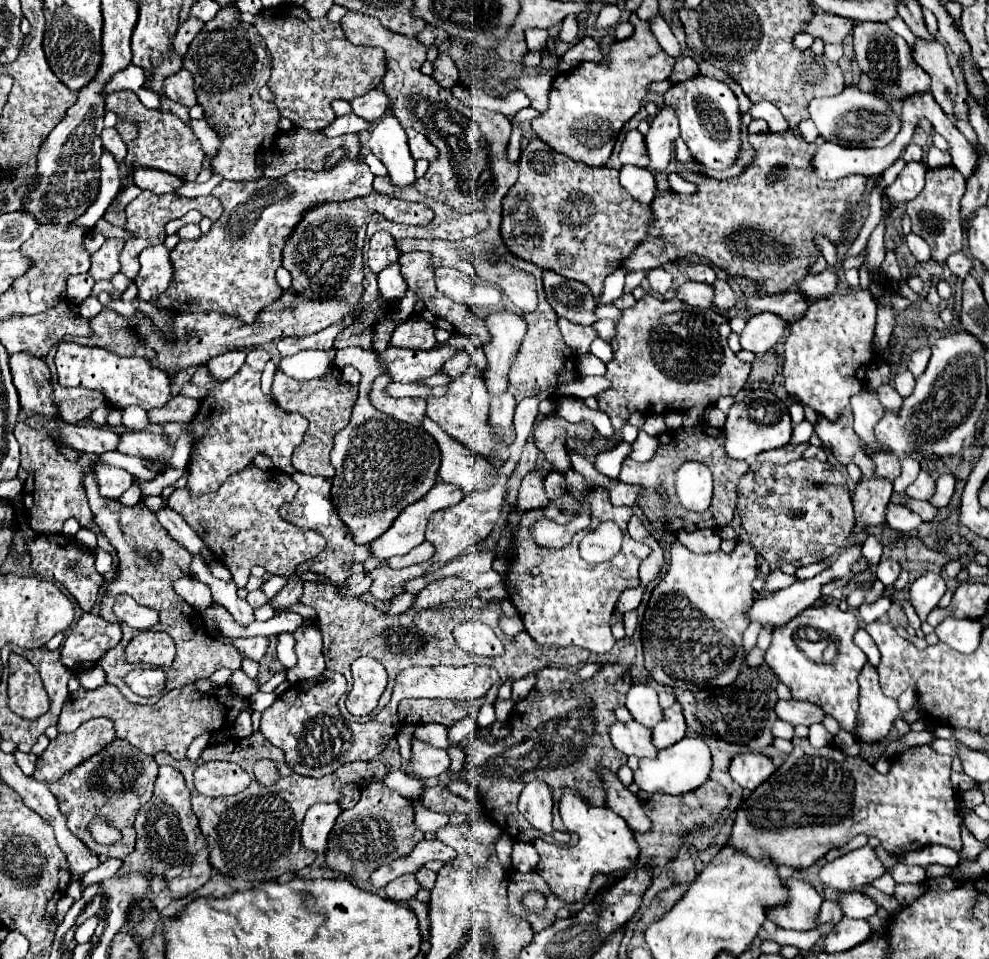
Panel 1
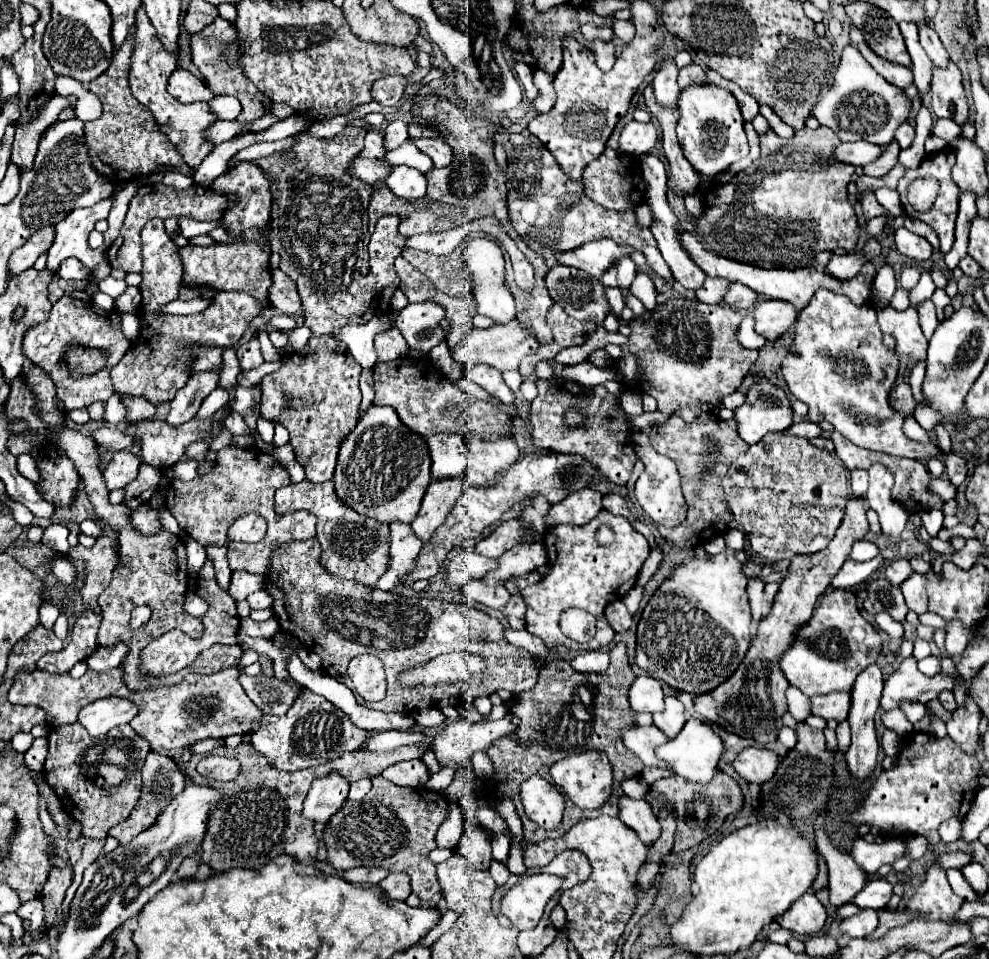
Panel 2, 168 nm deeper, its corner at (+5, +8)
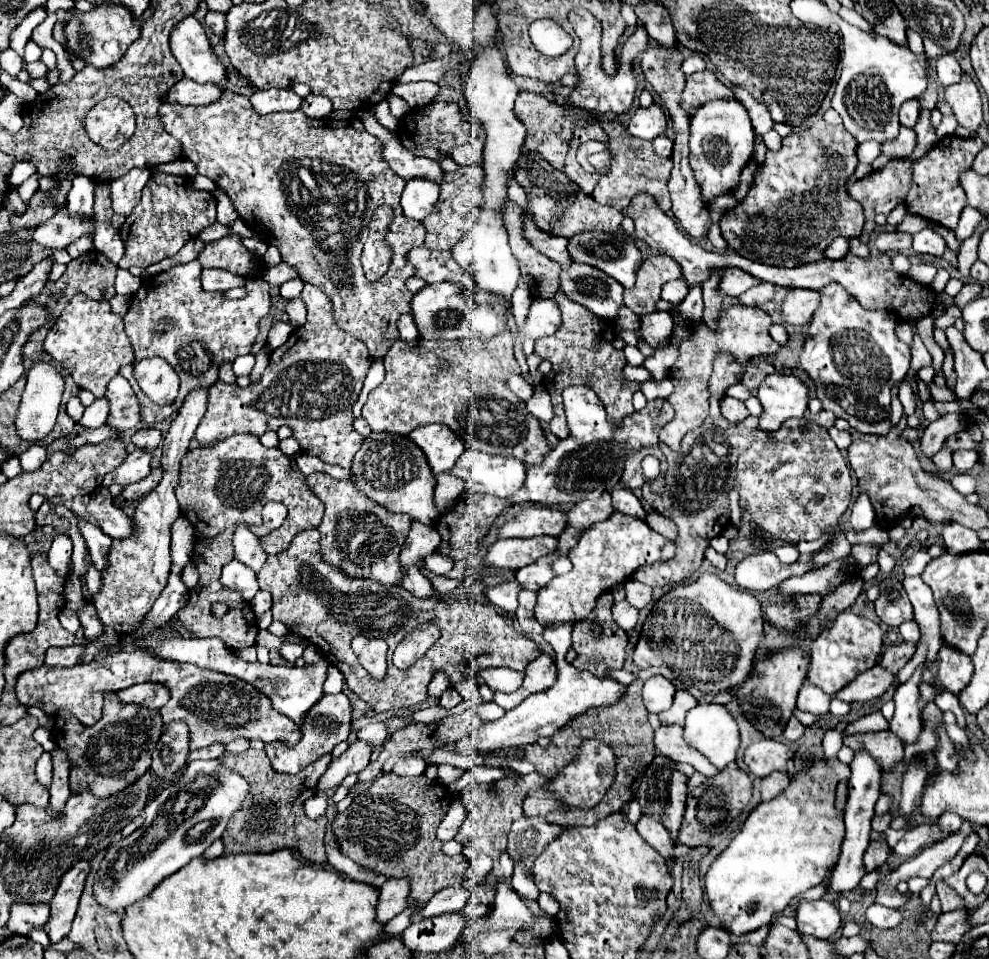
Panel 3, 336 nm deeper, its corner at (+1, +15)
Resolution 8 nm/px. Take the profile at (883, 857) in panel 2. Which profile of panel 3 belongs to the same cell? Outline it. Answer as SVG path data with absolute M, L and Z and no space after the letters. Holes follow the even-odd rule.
M924 823L908 831L904 839L900 839L898 845L894 847L894 853L900 857L912 857L912 855L918 855L926 845L938 843L942 839L944 839L944 833L940 831L938 823Z

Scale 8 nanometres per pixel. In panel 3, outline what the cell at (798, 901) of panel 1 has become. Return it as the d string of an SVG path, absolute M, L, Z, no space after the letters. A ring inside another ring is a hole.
M824 899L802 901L796 913L796 921L802 935L812 935L816 939L832 939L842 927L838 909Z

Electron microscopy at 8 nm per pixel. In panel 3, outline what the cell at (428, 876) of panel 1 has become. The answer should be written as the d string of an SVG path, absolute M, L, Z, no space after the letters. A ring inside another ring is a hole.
M386 773L366 793L354 797L346 813L338 813L332 829L340 851L354 863L388 879L408 879L408 909L416 909L412 915L418 915L434 893L444 887L462 885L468 867L464 855L444 855L440 851L442 843L436 839L436 827L448 813L450 801L452 795L440 781L432 781L426 775L400 777Z

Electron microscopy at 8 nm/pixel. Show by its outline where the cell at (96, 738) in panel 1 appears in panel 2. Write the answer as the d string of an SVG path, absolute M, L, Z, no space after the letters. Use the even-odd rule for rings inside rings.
M102 698L84 706L78 714L78 722L86 728L90 738L98 738L120 724L128 724L136 712L136 704L126 698Z

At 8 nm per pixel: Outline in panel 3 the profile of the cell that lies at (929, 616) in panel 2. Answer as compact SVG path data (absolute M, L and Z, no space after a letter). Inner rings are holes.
M942 645L940 648L940 669L936 675L934 685L942 685L950 693L960 693L966 689L972 677L972 659L950 649L948 645Z

